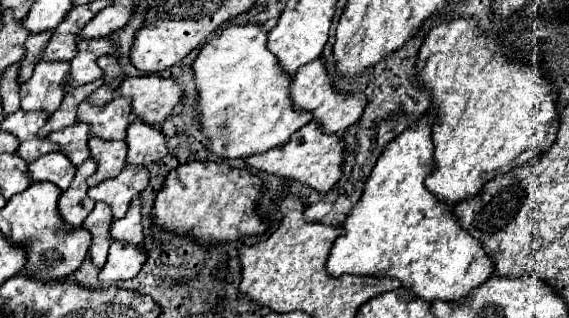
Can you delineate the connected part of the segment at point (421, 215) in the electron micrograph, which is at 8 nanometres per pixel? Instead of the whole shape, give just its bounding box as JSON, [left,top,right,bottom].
[329,112,495,302]

